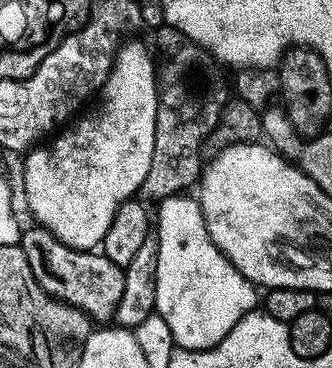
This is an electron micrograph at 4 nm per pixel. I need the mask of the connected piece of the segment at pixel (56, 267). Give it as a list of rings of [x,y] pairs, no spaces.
[[[39,227],[25,228],[20,234],[19,247],[30,259],[34,279],[57,301],[83,311],[96,323],[108,323],[115,318],[116,308],[122,299],[124,269],[110,263],[103,252],[72,249],[50,231]]]

